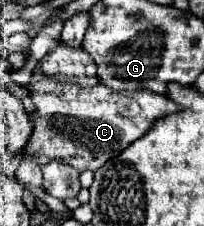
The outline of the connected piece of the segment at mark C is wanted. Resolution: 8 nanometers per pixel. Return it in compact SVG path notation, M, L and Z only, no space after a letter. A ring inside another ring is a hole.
M75 81L69 91L61 91L61 87L65 85L59 85L55 91L33 95L35 111L29 115L33 133L21 151L23 161L35 163L39 167L57 161L77 169L79 173L97 171L105 161L109 161L109 157L117 157L125 145L145 135L157 117L165 117L165 113L177 111L173 101L147 89L115 93L107 85L101 85L101 81L89 87L89 93Z

